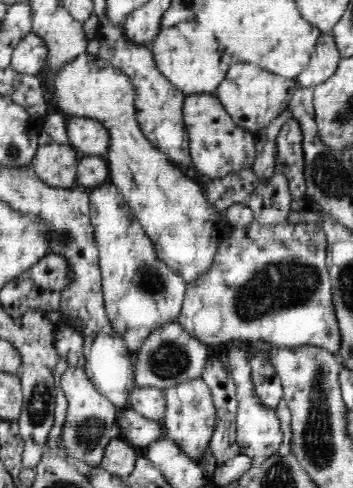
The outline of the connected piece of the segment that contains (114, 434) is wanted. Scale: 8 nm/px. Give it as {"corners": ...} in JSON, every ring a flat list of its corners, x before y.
{"corners":[[67,367,58,384,68,402,66,422,61,432,59,448,65,457,82,461,90,466,99,466,107,444,121,436,117,425,119,410,96,390,85,370,81,368]]}

